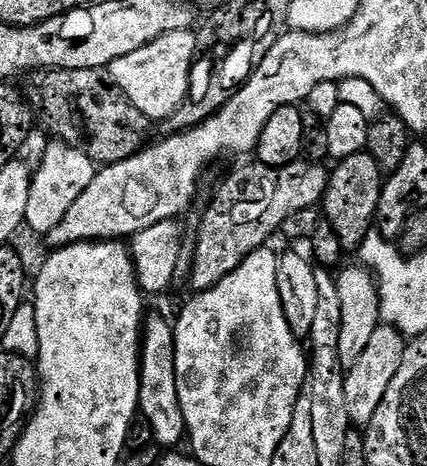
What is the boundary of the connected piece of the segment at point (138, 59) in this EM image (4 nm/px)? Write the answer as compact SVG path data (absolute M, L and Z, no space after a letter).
M192 30L170 32L130 56L122 56L106 67L107 77L113 86L127 98L138 112L150 120L165 120L189 97L188 85L192 82L192 61L196 58L196 38Z

